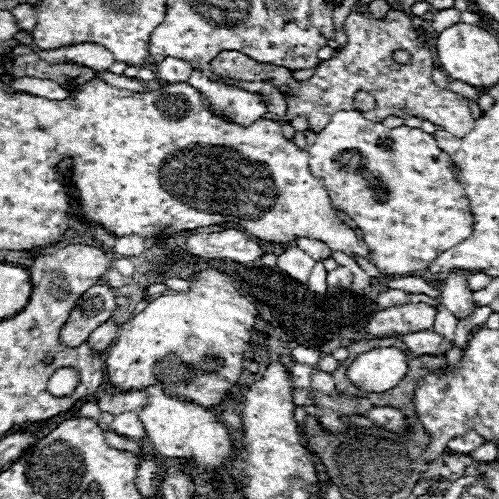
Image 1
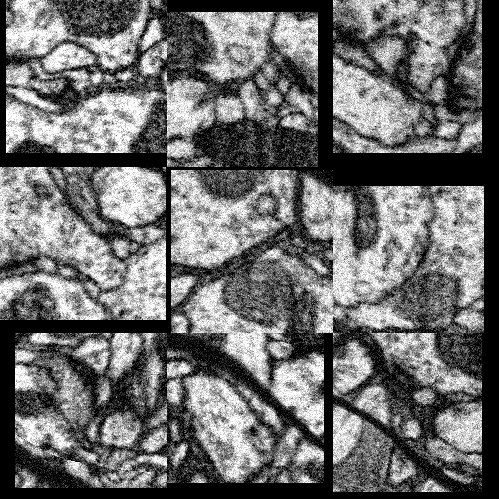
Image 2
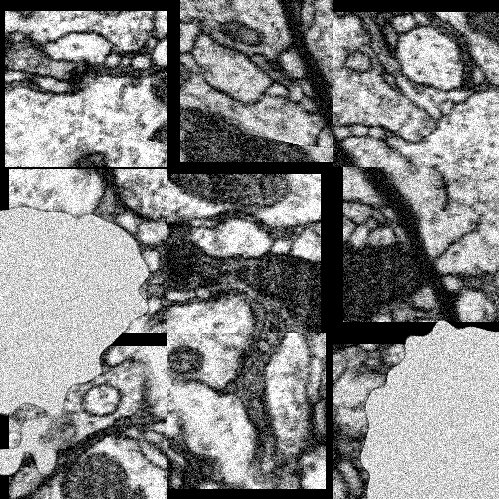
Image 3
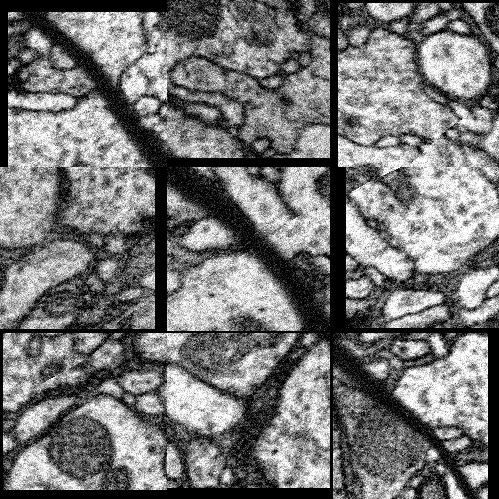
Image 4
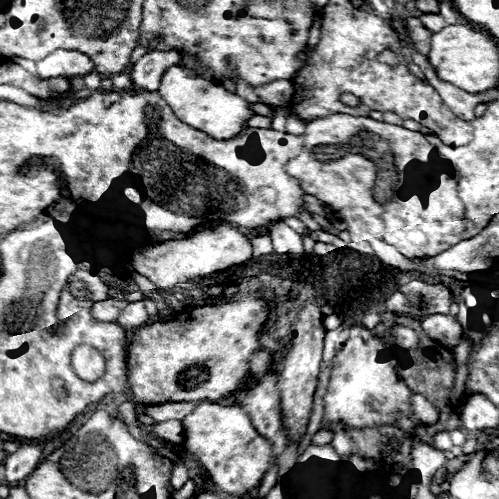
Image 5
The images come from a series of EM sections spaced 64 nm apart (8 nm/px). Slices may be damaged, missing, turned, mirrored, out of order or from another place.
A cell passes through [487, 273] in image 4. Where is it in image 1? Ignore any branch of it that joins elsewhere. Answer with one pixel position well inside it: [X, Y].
[458, 299]

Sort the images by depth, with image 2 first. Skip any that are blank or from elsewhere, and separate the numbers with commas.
2, 5, 3, 1, 4

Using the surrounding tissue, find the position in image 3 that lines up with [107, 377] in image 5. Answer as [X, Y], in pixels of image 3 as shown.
[120, 407]

